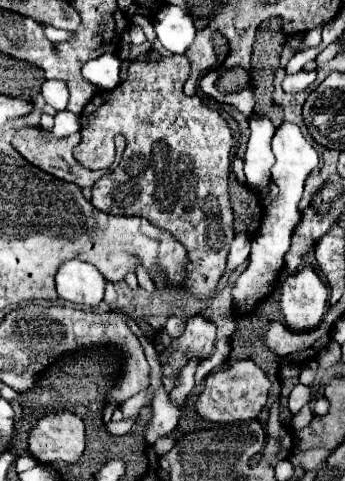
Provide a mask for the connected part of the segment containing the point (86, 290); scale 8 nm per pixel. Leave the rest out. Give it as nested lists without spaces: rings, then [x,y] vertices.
[[[72,259],[62,263],[56,273],[56,289],[60,299],[80,305],[98,307],[104,299],[106,279],[86,261]]]

